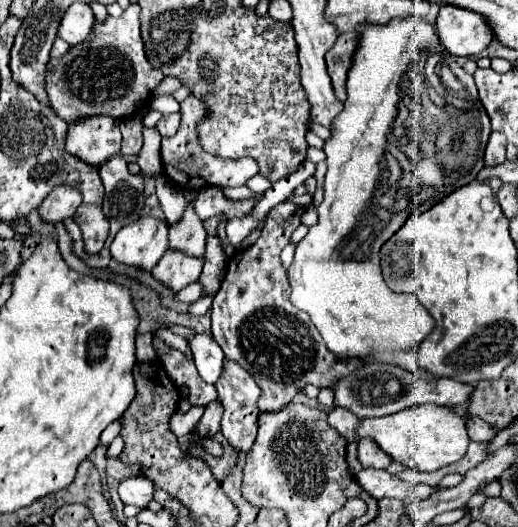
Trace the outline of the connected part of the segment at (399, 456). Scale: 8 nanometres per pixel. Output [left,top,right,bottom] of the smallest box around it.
[357,405,469,471]

